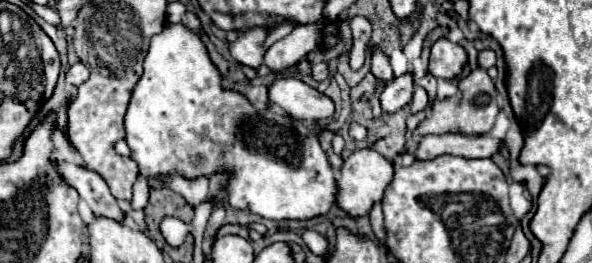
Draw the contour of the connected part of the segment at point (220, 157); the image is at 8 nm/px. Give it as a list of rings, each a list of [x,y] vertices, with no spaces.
[[[169,23],[169,25],[163,27],[161,33],[151,37],[151,47],[149,47],[149,53],[143,61],[143,75],[137,81],[135,89],[133,89],[129,109],[127,109],[127,115],[125,115],[125,131],[127,131],[127,145],[131,149],[131,157],[133,157],[133,161],[137,161],[139,173],[143,177],[167,175],[171,171],[177,171],[179,175],[183,175],[187,179],[193,179],[193,177],[199,177],[199,175],[209,177],[209,175],[213,175],[221,169],[229,171],[231,179],[229,179],[229,185],[227,185],[227,193],[229,193],[229,205],[233,209],[251,209],[253,213],[259,213],[261,217],[267,217],[267,219],[297,219],[297,221],[303,221],[303,219],[313,219],[313,217],[319,217],[319,215],[327,215],[331,211],[331,207],[335,205],[335,201],[337,201],[337,183],[335,183],[333,167],[329,165],[329,161],[325,157],[325,151],[321,149],[321,145],[319,145],[317,137],[311,133],[311,129],[305,123],[293,123],[285,113],[281,113],[277,109],[273,113],[259,113],[243,95],[233,93],[233,91],[225,91],[221,87],[221,75],[215,69],[215,65],[211,63],[203,41],[195,33],[191,33],[183,23]]]

